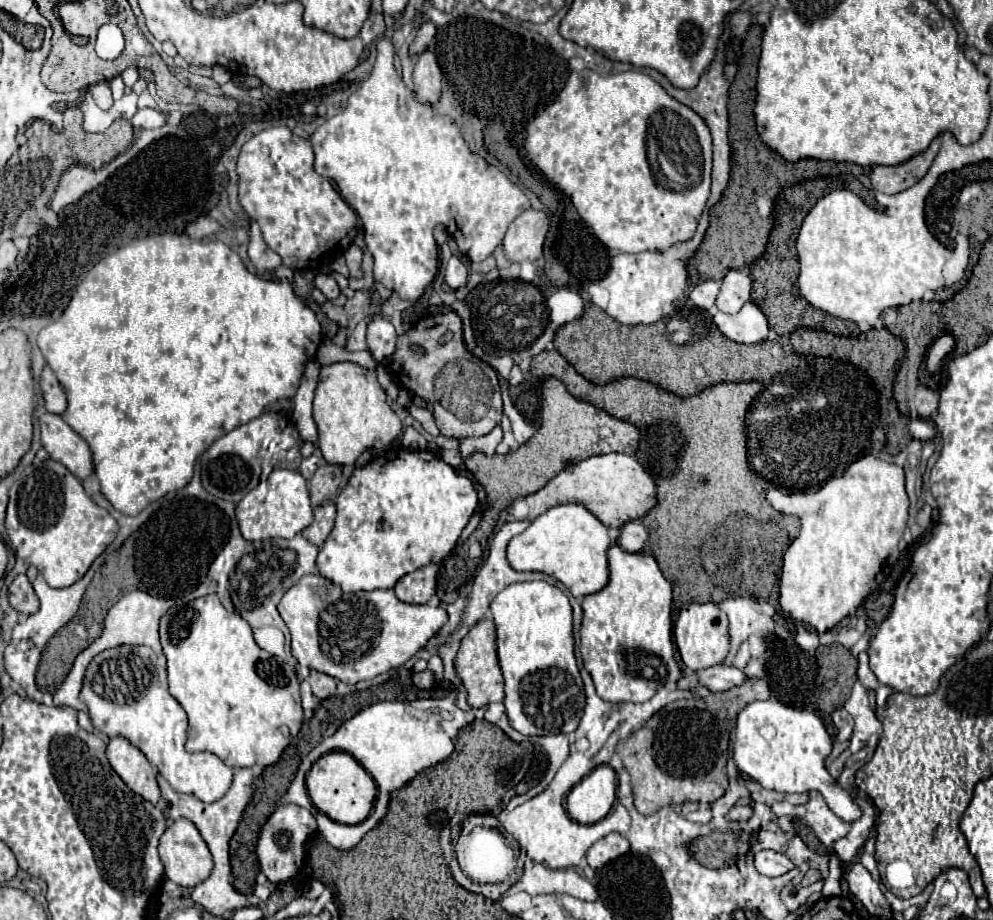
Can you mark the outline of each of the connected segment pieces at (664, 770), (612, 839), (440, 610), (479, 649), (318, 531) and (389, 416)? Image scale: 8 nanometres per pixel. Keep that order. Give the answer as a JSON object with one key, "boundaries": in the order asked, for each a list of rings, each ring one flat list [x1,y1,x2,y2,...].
{"boundaries":[[[748,679,746,683,724,691,724,693,708,693,706,697,698,699,680,699,670,705,666,705,660,713,656,713,642,729,632,733,624,741,618,743,616,753,620,755,626,771,632,777,632,789,634,789,634,805,642,815,652,815,664,805,682,805,682,803,714,803,718,797,724,795,728,789,728,775,726,775,726,763,728,763,728,743,730,743,730,721,738,715,740,707,744,707,750,701,768,699,770,689,766,681,760,679]],[[610,833,606,837,602,837,600,841,596,841,590,849,588,849,588,865,592,869,604,867,608,861,628,853,630,843,620,835,620,833]],[[304,575,282,597,278,611,292,635,292,655,300,665,326,673,342,683,374,679,414,657,448,621,444,607,402,603,392,589,344,593,322,575]],[[480,619,476,627,462,639,462,647,456,655,456,671,468,691,468,703,472,707,486,707,488,703,504,699,504,679,496,653,496,631,492,619]],[[334,501,316,507,314,509,314,521,312,521,312,525,308,525,302,531,302,535,306,535,306,539,310,543,314,543,316,547,322,547,322,543,326,541,326,537,330,535,332,527,334,527,334,515,336,515]],[[352,361,324,365,314,395,314,421,318,427,318,445,328,463,354,465,362,451,384,451,402,431,400,417,386,401,386,393,376,379,374,369]]]}

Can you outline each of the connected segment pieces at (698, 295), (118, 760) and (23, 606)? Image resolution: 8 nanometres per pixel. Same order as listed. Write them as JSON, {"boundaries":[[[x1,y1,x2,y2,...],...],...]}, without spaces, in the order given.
{"boundaries":[[[704,281,704,283,698,283,696,287,692,287,690,291,690,301,700,307,700,309,710,309,718,297,718,291,720,291,720,281]],[[114,737,106,749,112,769,122,777,122,781,150,803,160,801,160,787,156,783,156,771,144,757,144,753,122,737]],[[18,575,10,583,8,601,16,611,26,613,26,615,32,615,34,611,38,611,38,597,36,597,30,581,26,579,26,575]]]}

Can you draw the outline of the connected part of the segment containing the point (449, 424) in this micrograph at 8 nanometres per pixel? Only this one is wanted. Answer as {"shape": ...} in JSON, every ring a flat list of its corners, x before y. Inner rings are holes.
{"shape":[[454,311,442,313,442,315,428,315,422,317,410,331,398,337,398,345,394,355,388,359,388,371,412,393,416,393,420,399,428,399,428,403,436,409,436,423,444,437,478,437,490,433,502,419,502,391,498,373,478,357,474,357,462,337,462,321],[420,343,426,349,426,355,416,355,410,345]]}

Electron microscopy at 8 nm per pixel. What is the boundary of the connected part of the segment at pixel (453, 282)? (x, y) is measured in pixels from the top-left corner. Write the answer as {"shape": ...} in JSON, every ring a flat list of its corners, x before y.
{"shape":[[451,257,448,261,445,274,445,282,452,289,458,289,462,285,466,285,468,278,468,270,458,257]]}

